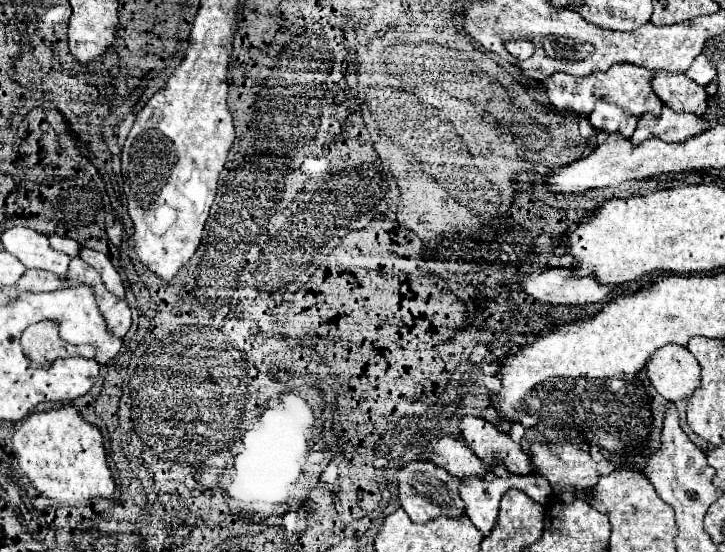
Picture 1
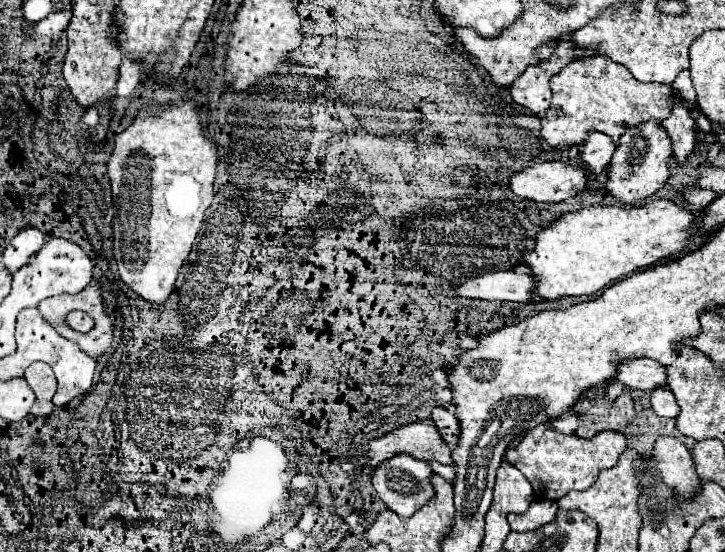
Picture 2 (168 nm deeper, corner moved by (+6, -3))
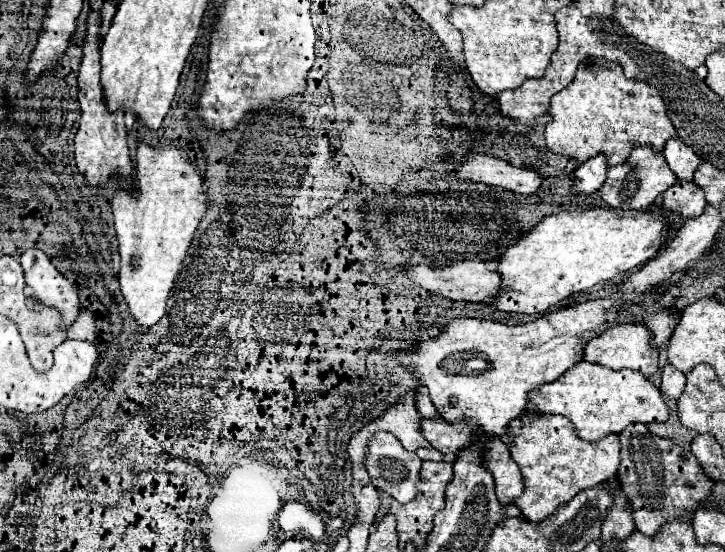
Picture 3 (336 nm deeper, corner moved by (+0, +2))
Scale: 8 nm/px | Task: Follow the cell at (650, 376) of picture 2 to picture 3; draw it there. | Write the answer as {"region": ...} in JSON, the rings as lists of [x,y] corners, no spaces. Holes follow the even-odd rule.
{"region":[[[620,323],[614,329],[606,329],[602,337],[596,337],[586,343],[584,347],[584,361],[604,365],[608,369],[634,369],[650,377],[658,369],[658,349],[652,345],[652,335],[644,327],[644,323]]]}

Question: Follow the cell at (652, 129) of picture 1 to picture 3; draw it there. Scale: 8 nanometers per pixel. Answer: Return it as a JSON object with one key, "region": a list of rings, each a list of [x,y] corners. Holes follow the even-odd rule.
{"region":[[[638,147],[632,151],[632,155],[624,165],[616,165],[608,169],[606,183],[600,189],[600,195],[612,209],[644,211],[656,201],[658,195],[662,195],[674,183],[676,183],[676,175],[670,173],[662,153],[654,153],[650,147]]]}

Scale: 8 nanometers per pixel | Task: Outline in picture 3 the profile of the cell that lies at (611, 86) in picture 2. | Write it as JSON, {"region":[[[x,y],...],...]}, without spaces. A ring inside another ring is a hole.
{"region":[[[584,59],[574,81],[556,93],[550,105],[552,123],[546,125],[546,147],[574,159],[578,165],[600,153],[606,155],[608,165],[618,165],[624,163],[632,149],[644,145],[650,145],[654,153],[662,153],[666,141],[676,137],[660,93],[648,83],[628,81],[620,65],[606,59]]]}

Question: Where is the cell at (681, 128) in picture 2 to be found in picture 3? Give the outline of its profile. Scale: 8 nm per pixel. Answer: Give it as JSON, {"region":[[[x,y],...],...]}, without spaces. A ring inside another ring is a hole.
{"region":[[[678,137],[670,139],[666,143],[662,155],[678,181],[692,181],[692,175],[698,169],[700,159],[696,157],[696,153],[688,145],[684,145]]]}

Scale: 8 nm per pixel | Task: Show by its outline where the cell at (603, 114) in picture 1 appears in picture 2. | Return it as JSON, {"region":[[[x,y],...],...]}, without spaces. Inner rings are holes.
{"region":[[[592,130],[588,140],[580,148],[580,158],[590,166],[592,174],[600,174],[608,164],[616,150],[616,144],[608,134]]]}

